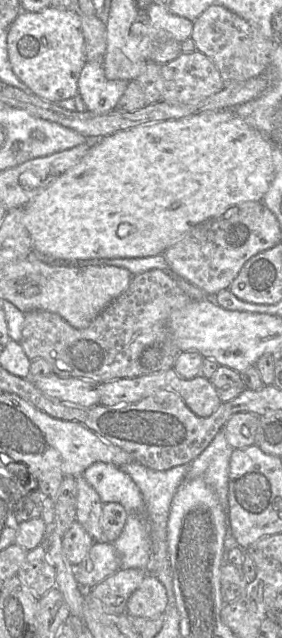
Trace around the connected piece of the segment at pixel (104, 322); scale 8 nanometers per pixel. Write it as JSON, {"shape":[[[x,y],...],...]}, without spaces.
{"shape":[[[152,269],[134,276],[128,288],[85,329],[76,329],[60,315],[49,311],[26,313],[19,344],[31,361],[45,359],[51,365],[52,373],[62,378],[104,383],[145,376],[173,368],[180,350],[168,331],[168,318],[174,310],[184,307],[191,301],[170,274],[164,270]]]}

